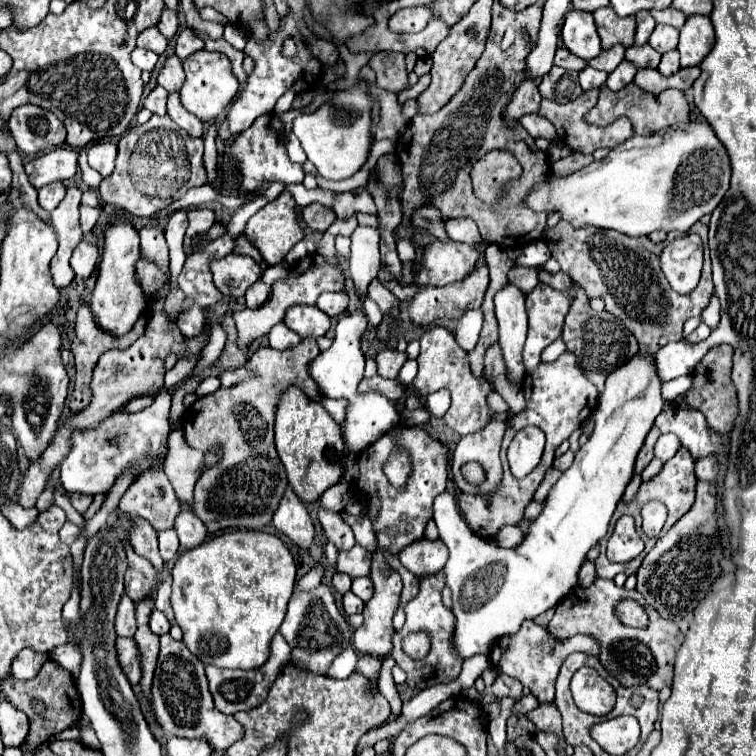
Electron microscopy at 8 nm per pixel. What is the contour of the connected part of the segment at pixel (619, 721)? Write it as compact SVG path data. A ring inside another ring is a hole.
M615 717L597 723L591 737L611 755L625 755L639 741L639 723L635 717Z

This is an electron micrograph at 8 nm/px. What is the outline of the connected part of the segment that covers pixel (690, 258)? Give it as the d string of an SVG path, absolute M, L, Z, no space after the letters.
M685 235L683 239L675 239L671 245L667 245L661 253L661 269L665 273L665 277L669 279L671 287L685 295L689 291L693 291L699 283L699 277L701 277L701 267L703 267L703 241L699 235Z

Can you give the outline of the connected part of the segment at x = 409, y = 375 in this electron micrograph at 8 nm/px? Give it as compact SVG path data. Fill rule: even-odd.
M407 359L403 367L400 369L398 378L399 381L409 386L415 378L418 371L418 363L415 359Z

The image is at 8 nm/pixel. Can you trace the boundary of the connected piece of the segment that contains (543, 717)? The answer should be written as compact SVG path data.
M553 703L539 705L531 713L527 713L527 717L537 725L537 733L539 731L557 731L557 733L561 733L559 711L557 711L557 707Z

